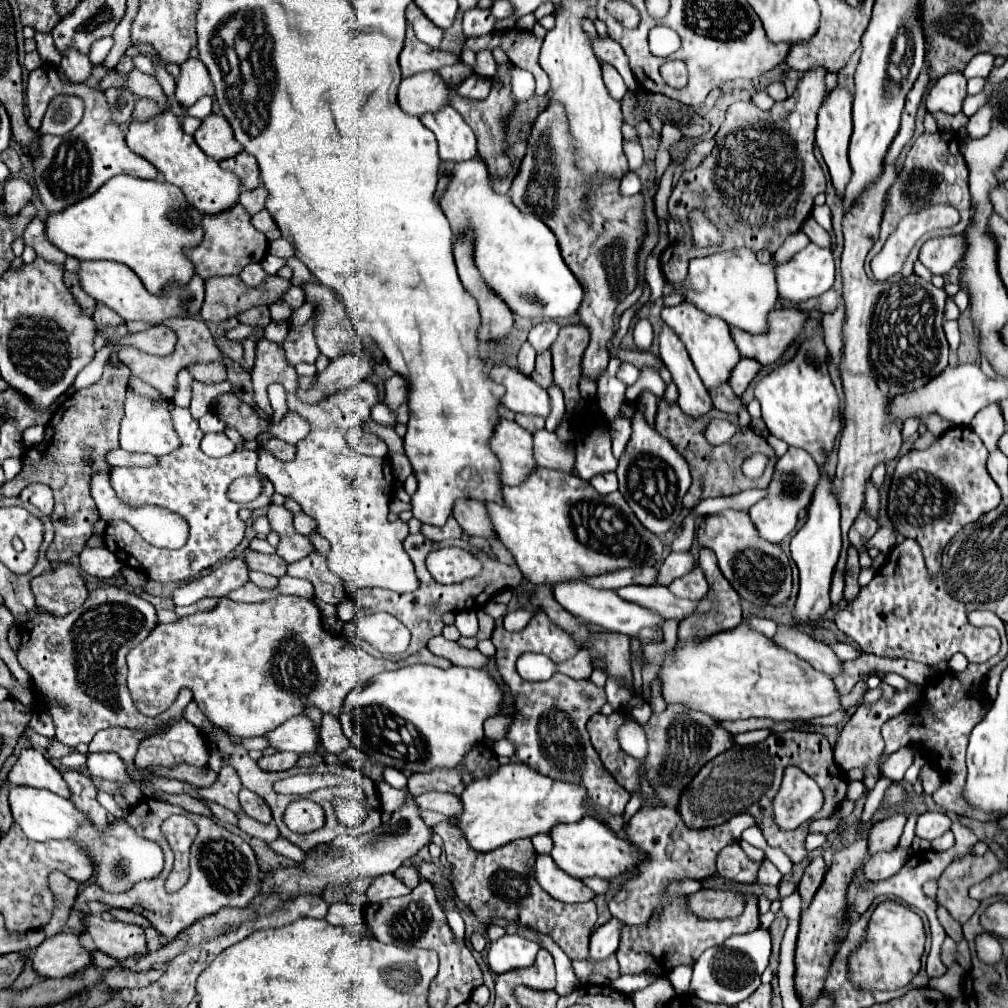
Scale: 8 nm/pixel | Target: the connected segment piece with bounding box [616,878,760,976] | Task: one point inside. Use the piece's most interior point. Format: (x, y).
(678, 937)

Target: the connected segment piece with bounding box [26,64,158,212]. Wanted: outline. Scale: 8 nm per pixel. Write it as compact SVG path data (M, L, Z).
M42 64L28 74L26 104L28 100L40 100L40 88L48 88L48 98L56 94L76 94L84 100L84 118L72 132L64 136L42 136L42 158L34 162L34 180L40 200L48 212L60 212L62 208L94 194L106 180L118 174L130 174L136 178L158 176L158 170L148 160L134 154L126 146L120 126L110 122L110 110L104 92L94 90L88 84L62 82L56 66L50 64Z

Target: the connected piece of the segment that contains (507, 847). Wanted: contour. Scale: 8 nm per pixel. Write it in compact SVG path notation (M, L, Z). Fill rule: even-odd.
M446 822L436 824L432 832L440 834L446 844L446 856L448 856L448 862L452 864L450 882L456 892L456 898L464 900L470 906L470 910L478 914L482 924L490 924L492 918L506 918L506 920L518 918L518 922L522 922L524 926L550 934L570 960L588 958L590 932L598 918L595 903L590 900L583 903L564 904L554 900L548 892L544 892L540 884L534 880L532 862L536 852L528 838L514 840L482 856L480 852L470 852L470 846L466 846L458 828Z

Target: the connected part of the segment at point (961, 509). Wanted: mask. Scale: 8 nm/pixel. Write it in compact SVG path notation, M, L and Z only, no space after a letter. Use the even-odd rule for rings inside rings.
M954 426L938 436L930 448L910 450L896 464L888 490L888 516L898 534L914 538L922 546L930 572L938 572L942 550L964 524L976 522L1000 504L1000 490L986 470L986 456L986 446L970 426ZM918 474L924 474L924 484Z

